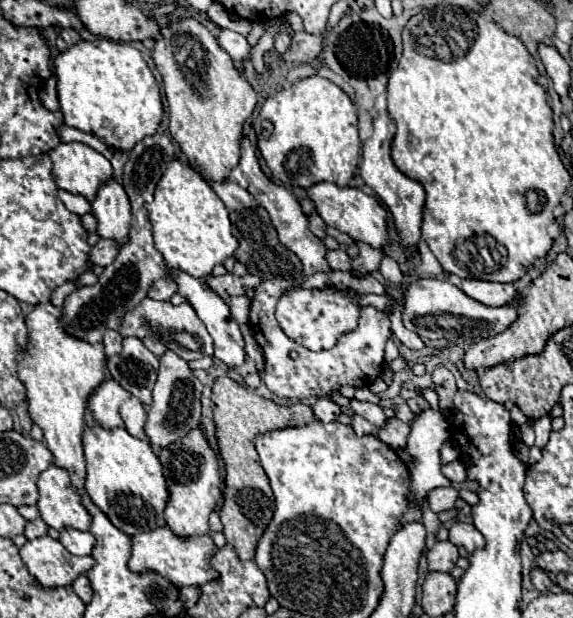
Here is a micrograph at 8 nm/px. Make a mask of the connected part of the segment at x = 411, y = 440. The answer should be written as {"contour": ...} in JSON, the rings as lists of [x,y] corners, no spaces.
{"contour":[[[432,407],[422,409],[410,423],[410,435],[408,435],[406,449],[414,459],[414,463],[410,465],[410,499],[412,499],[412,503],[422,503],[432,489],[450,485],[450,481],[440,473],[440,449],[448,439],[450,439],[450,425],[444,419],[444,415]]]}

